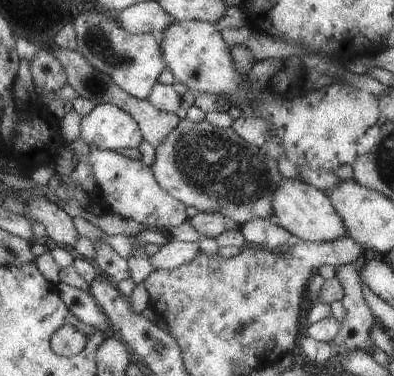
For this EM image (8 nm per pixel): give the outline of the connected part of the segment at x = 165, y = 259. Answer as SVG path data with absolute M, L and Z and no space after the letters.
M170 239L165 245L160 246L155 256L148 256L148 261L154 263L155 270L170 270L190 263L192 257L199 253L197 242L180 242Z

